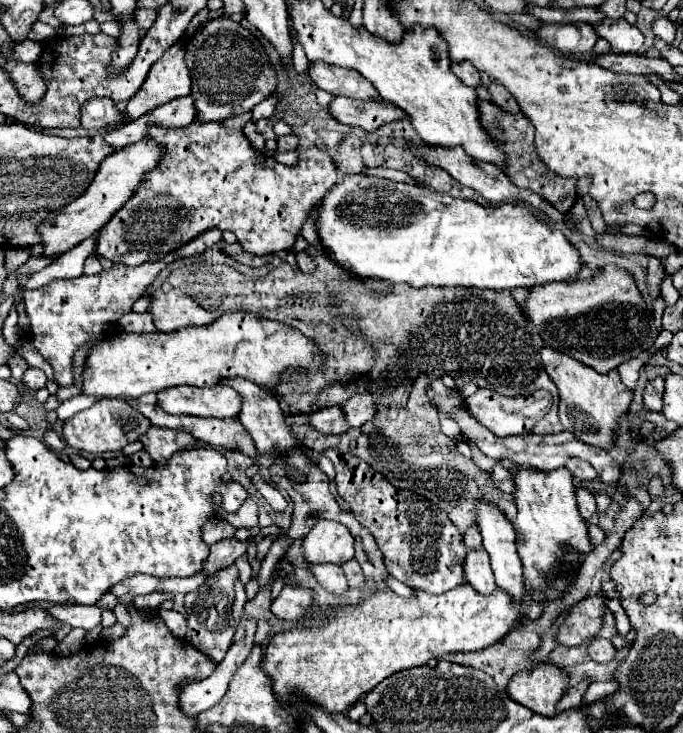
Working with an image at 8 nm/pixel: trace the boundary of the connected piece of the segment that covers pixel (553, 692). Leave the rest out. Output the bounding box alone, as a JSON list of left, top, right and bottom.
[508,664,568,716]

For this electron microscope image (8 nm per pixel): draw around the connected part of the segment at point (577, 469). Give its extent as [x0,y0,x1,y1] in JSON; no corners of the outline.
[566,458,596,480]

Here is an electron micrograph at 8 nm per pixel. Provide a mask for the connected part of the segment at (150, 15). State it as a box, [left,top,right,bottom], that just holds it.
[134,8,156,30]

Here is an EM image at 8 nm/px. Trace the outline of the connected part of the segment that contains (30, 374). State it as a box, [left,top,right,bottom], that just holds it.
[22,368,48,390]

